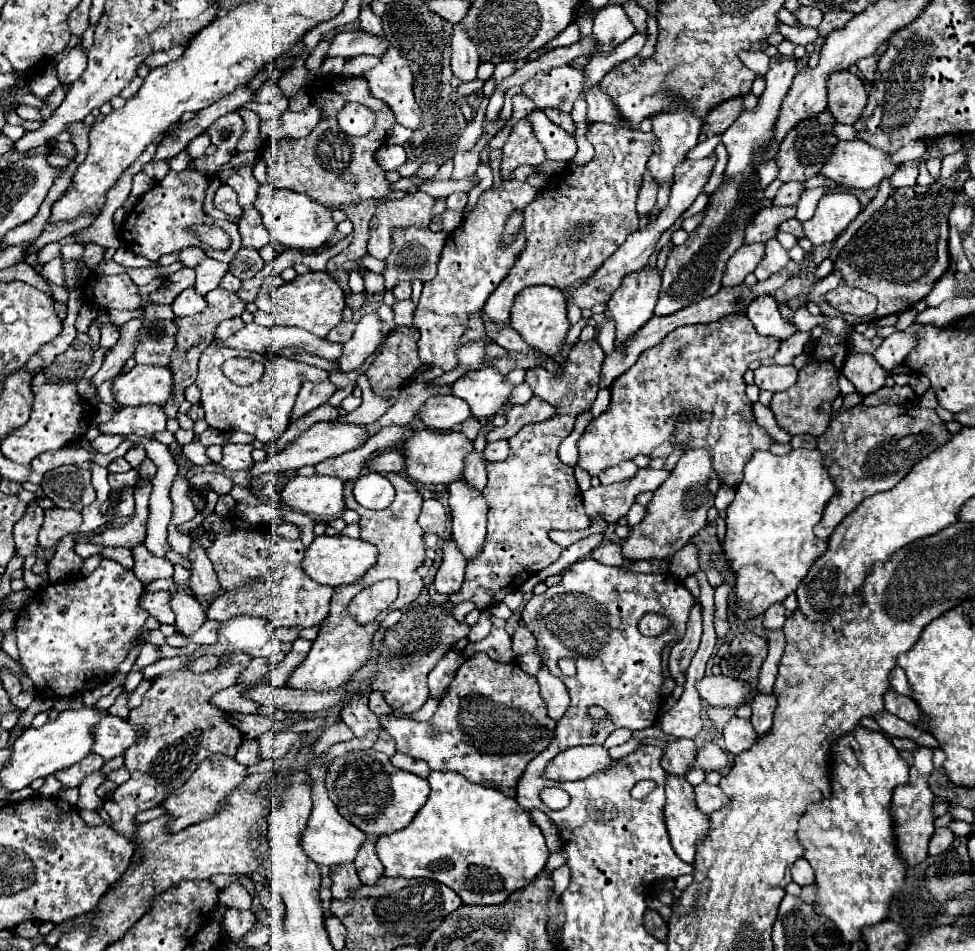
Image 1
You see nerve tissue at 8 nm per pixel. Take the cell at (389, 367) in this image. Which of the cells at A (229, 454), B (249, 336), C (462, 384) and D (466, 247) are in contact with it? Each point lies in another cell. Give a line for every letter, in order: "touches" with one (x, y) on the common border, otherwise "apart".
A: apart
B: apart
C: apart
D: touches (417, 342)

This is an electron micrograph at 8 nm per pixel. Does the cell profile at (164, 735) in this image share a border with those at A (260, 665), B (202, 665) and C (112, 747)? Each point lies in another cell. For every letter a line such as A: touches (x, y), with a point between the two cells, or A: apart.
A: touches (242, 670)
B: touches (208, 670)
C: touches (137, 739)

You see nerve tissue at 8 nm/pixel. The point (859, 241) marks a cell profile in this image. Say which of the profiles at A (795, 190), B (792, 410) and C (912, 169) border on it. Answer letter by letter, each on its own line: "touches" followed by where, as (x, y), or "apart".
A: apart
B: touches (837, 317)
C: touches (904, 186)

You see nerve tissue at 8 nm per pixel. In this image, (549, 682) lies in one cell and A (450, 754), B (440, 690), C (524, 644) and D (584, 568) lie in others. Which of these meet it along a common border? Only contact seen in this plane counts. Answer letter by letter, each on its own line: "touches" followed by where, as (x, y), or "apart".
A: touches (544, 701)
B: apart
C: apart
D: touches (565, 688)

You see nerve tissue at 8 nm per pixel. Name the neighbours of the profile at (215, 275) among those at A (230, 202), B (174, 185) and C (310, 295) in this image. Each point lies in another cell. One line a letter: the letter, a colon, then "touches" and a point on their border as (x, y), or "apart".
A: apart
B: touches (217, 260)
C: apart

